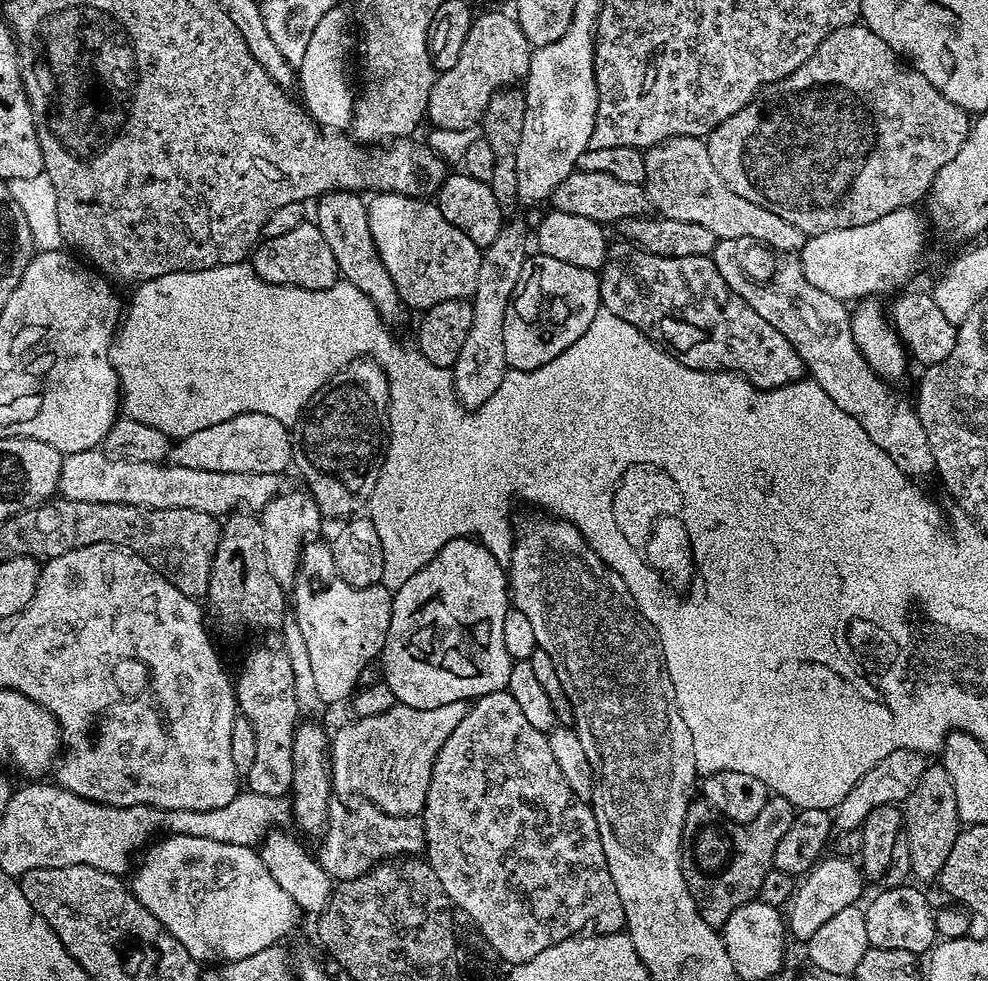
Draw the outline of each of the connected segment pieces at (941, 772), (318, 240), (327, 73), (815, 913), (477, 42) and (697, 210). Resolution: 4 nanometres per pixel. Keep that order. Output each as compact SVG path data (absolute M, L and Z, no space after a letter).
M929 763L922 778L918 778L918 786L910 790L902 805L902 834L910 846L910 866L915 879L935 881L939 877L961 827L950 774L946 774L943 764Z
M315 222L294 226L294 230L281 234L279 238L261 239L251 253L250 263L258 278L290 288L326 290L341 279L333 251L326 246L326 238L322 238Z
M340 6L324 15L314 26L314 34L310 34L306 55L302 57L302 66L298 70L298 88L300 84L300 92L304 95L303 107L317 125L328 130L347 129L356 105L354 88L352 92L352 84L348 81L348 55L352 52L352 44L354 48L354 32L348 29L348 20L350 24L349 13L347 16Z
M828 856L821 859L811 872L807 873L797 885L796 891L789 903L786 914L786 928L792 935L806 942L817 930L835 914L846 907L855 905L862 892L863 873L851 860L837 856Z
M504 12L477 15L473 19L470 34L466 34L466 42L462 42L462 54L458 56L458 62L454 62L450 70L439 73L432 84L428 99L427 119L433 120L438 126L437 129L446 132L459 132L462 128L473 127L483 117L490 98L496 92L523 81L528 75L533 51L532 43L528 41L526 34L522 34L522 28L518 26L515 15L508 13L507 16Z
M675 136L663 140L660 144L644 152L646 178L642 185L648 196L649 205L657 208L659 215L665 220L678 222L694 222L697 226L706 226L719 239L754 238L763 244L770 245L779 252L799 253L806 241L802 230L786 218L778 218L778 214L770 214L762 206L754 206L747 198L734 194L722 178L718 178L718 170L714 170L714 162L710 162L708 145L697 136Z

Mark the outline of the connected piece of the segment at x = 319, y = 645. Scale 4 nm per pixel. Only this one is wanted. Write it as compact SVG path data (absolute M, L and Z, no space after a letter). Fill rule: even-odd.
M320 538L313 539L304 545L300 552L300 561L298 562L298 570L296 571L296 581L290 585L290 612L296 615L296 628L300 631L300 640L304 643L304 656L308 659L308 672L312 675L312 688L316 691L316 696L324 704L340 704L352 691L357 691L360 683L360 675L364 668L369 667L373 663L372 660L381 655L384 651L384 643L388 637L390 630L390 614L392 613L393 593L385 588L383 584L375 584L374 586L366 586L365 588L355 588L350 586L340 576L336 575L336 569L332 566L332 553L329 545L320 541Z

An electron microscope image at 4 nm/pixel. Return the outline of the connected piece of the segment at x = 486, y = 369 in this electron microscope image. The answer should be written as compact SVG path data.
M512 222L505 223L498 238L494 238L489 248L483 249L478 266L476 290L470 297L472 306L470 334L466 334L462 354L458 354L458 362L450 370L456 397L460 400L461 408L465 410L482 407L490 398L490 394L494 394L494 390L502 386L504 373L509 371L506 346L502 346L502 326L508 303L516 293L525 259L524 228Z

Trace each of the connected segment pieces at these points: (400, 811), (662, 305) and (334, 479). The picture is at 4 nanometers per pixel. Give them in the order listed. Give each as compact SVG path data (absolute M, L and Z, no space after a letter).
M469 701L446 702L446 706L411 708L399 702L377 716L364 716L353 724L344 724L330 736L330 784L337 793L360 795L361 801L373 804L390 816L420 816L424 811L426 790L438 750L454 734L454 726L466 718Z
M624 246L624 249L615 256L616 253L605 263L602 271L599 273L600 302L603 311L622 318L622 322L630 322L630 326L634 326L642 335L647 336L649 340L656 341L657 344L671 352L678 362L682 362L691 368L703 368L706 372L719 372L721 370L734 372L738 376L744 376L756 388L763 389L781 388L783 384L795 384L796 381L805 379L806 369L802 358L798 354L798 350L794 350L794 346L790 346L790 342L786 342L786 338L782 334L778 334L778 330L774 330L774 326L770 326L770 322L766 322L766 318L760 317L758 310L751 308L746 301L738 298L738 294L734 294L734 290L730 290L730 286L726 286L722 274L718 274L711 256L666 258L665 256L655 256L649 252L641 252L639 248L628 246Z
M357 358L351 360L345 368L336 369L336 373L331 376L324 385L323 391L315 392L308 400L308 405L305 406L300 417L296 419L295 424L291 425L290 435L292 438L292 463L291 467L296 468L298 475L304 479L303 487L306 489L312 501L318 506L321 517L328 518L328 516L344 516L343 518L351 517L353 514L359 513L360 508L369 503L370 497L374 489L376 489L376 480L380 476L380 466L384 459L386 451L386 425L388 422L388 379L386 378L382 369L376 365L370 358Z

